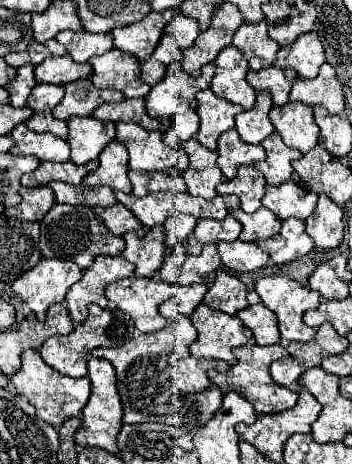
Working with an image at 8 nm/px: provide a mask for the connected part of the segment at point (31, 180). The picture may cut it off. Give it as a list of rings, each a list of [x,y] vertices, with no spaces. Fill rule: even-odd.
[[[71,160],[69,162],[41,162],[37,172],[21,176],[21,184],[23,186],[41,186],[41,184],[47,184],[49,180],[59,180],[59,182],[67,182],[67,184],[81,184],[83,176],[95,168],[97,168],[97,160],[83,164],[83,166],[77,166]]]

